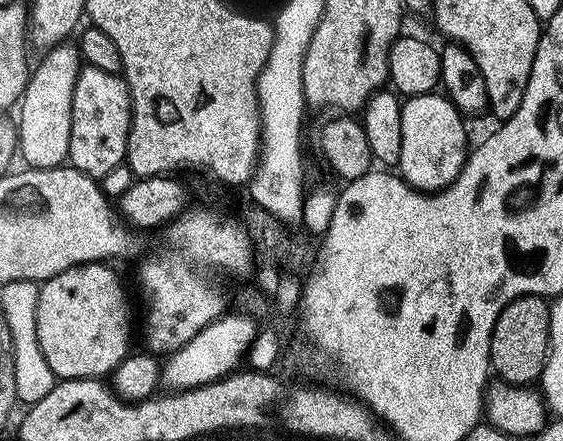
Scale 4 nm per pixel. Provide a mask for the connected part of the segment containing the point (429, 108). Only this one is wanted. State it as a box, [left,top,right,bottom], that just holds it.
[396,93,471,193]

